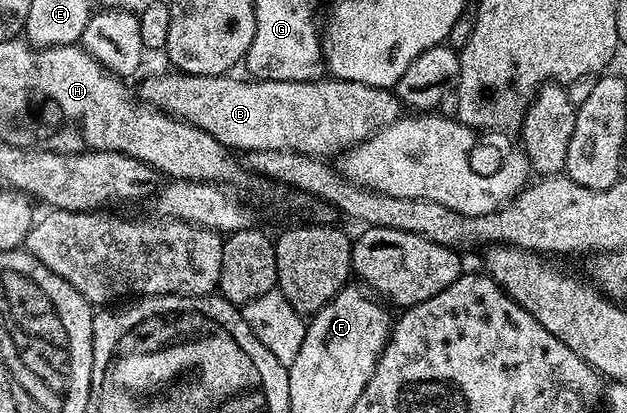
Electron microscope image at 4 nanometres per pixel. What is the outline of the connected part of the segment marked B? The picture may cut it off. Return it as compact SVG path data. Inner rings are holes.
M178 70L170 71L162 76L147 77L141 84L140 99L176 120L186 120L189 124L199 126L199 130L207 130L207 134L211 134L211 138L215 138L222 146L241 154L255 150L291 150L302 152L305 156L333 158L346 148L354 148L359 142L374 136L403 116L403 105L396 91L367 86L363 82L336 78L322 78L311 82L252 78L236 80L233 74L204 76Z

